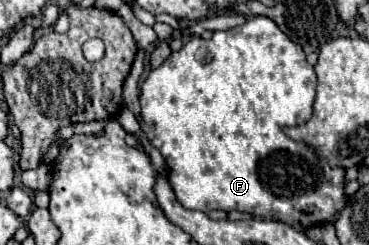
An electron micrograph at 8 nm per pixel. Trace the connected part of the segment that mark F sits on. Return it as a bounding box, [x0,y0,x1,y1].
[140,17,348,229]

